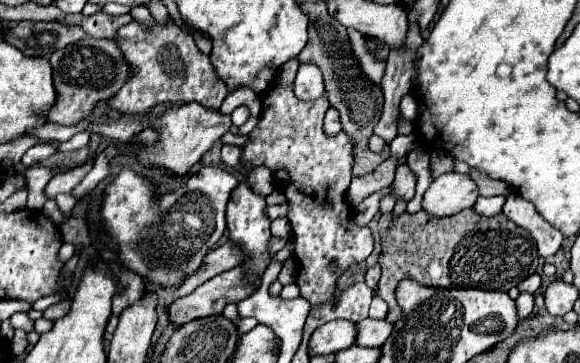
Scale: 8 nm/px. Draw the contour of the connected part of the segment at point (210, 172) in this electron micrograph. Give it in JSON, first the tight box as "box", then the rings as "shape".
{"box":[102,166,236,286],"shape":[[[124,166],[108,186],[102,204],[104,228],[118,244],[116,260],[152,284],[178,286],[200,268],[208,250],[220,242],[226,230],[226,204],[236,186],[234,174],[218,166],[204,166],[174,192],[158,198],[154,184]]]}

